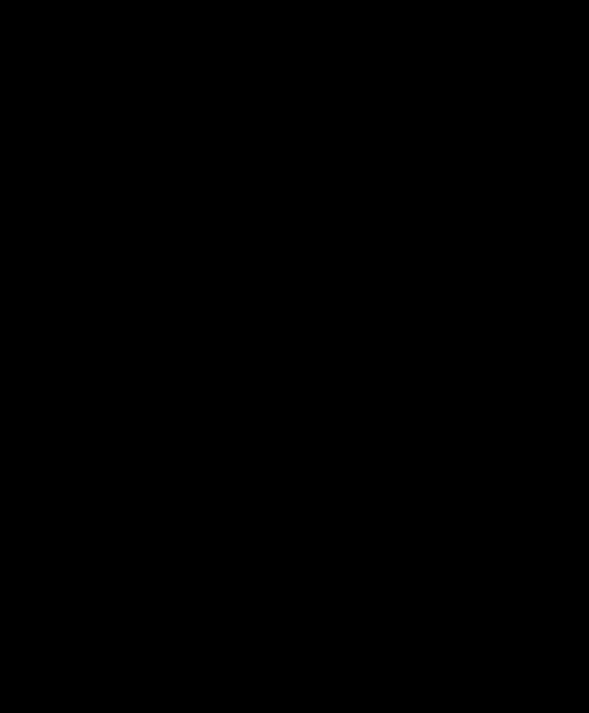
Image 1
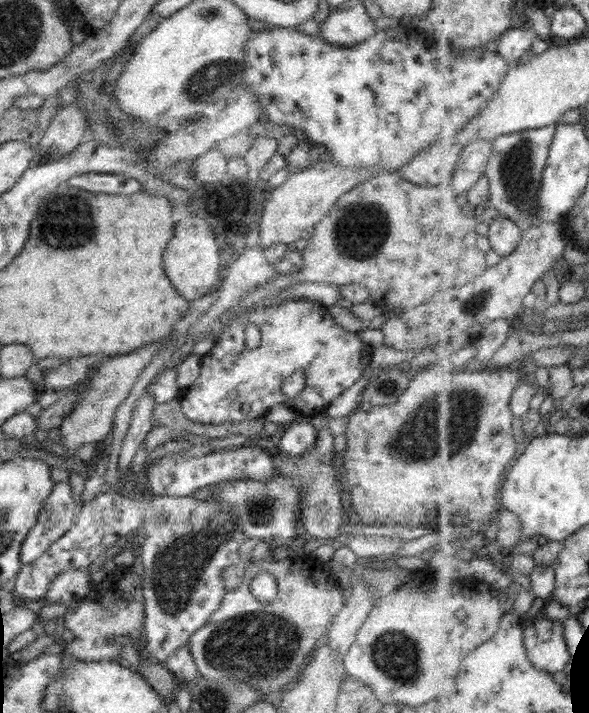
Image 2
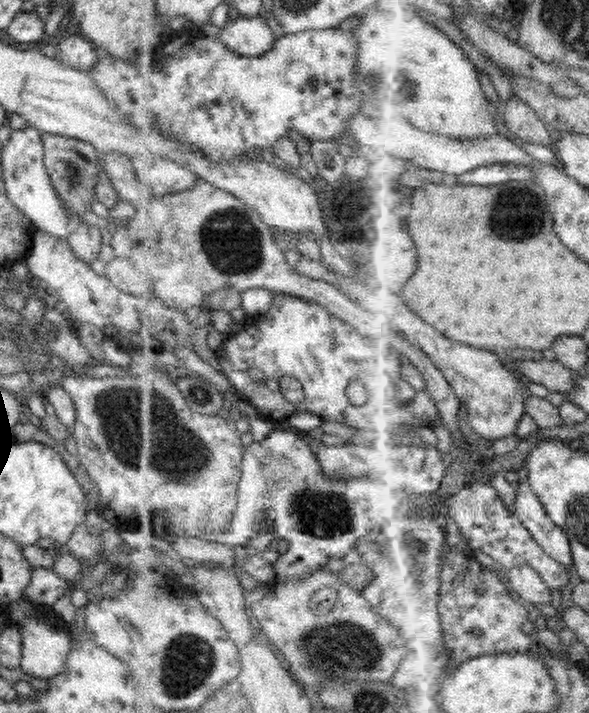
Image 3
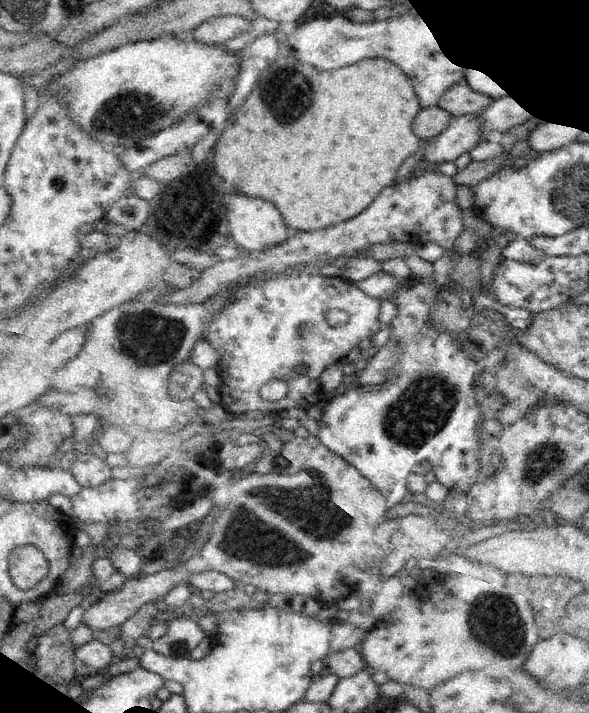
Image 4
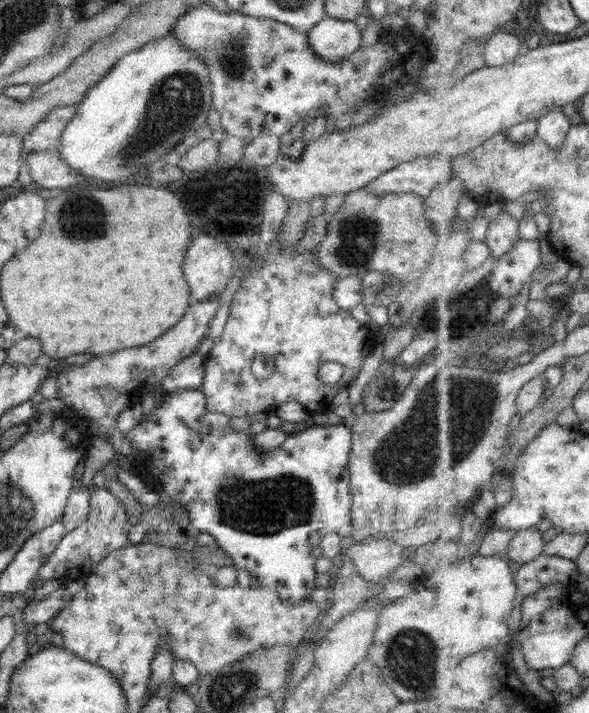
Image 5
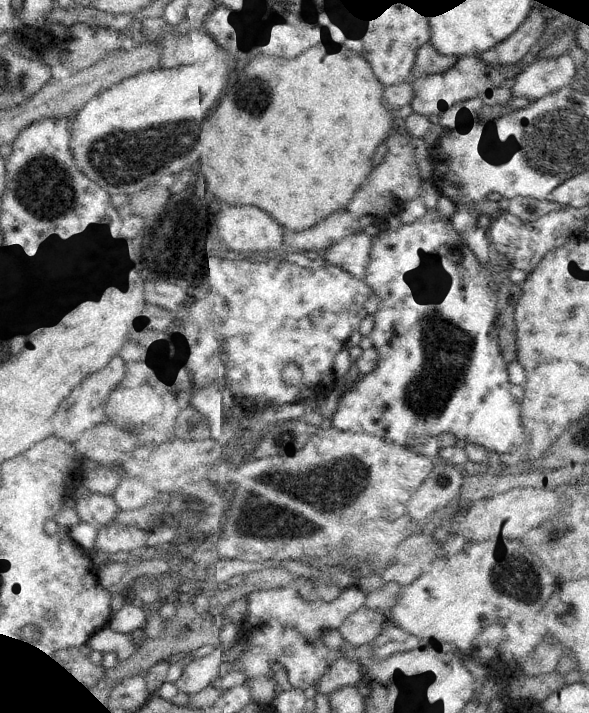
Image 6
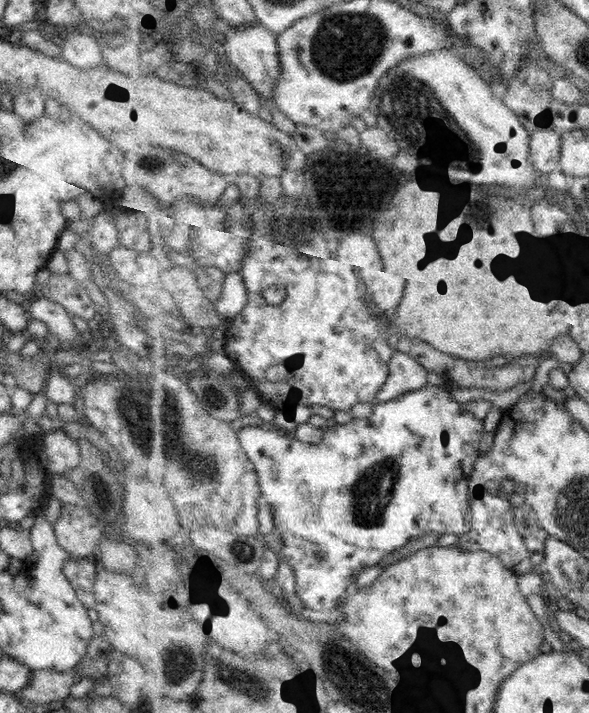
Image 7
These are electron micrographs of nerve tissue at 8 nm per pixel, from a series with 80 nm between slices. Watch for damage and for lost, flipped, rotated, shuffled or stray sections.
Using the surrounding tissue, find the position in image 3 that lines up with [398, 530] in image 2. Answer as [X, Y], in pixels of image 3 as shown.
[190, 536]

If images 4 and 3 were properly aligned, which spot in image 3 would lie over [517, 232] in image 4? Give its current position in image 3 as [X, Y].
[523, 482]

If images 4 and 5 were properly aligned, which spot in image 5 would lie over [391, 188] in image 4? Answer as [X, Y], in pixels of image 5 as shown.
[98, 358]

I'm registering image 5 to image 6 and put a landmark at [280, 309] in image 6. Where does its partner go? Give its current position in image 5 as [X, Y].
[271, 332]

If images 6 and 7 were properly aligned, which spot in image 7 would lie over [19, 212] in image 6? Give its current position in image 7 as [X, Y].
[312, 33]

